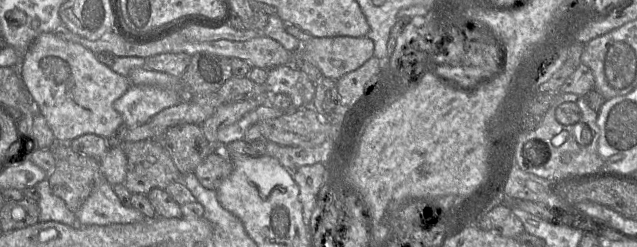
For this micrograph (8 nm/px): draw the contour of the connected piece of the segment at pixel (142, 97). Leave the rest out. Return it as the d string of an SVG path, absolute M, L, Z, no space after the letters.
M131 85L114 103L128 129L147 123L160 111L181 102L178 91L148 85Z

